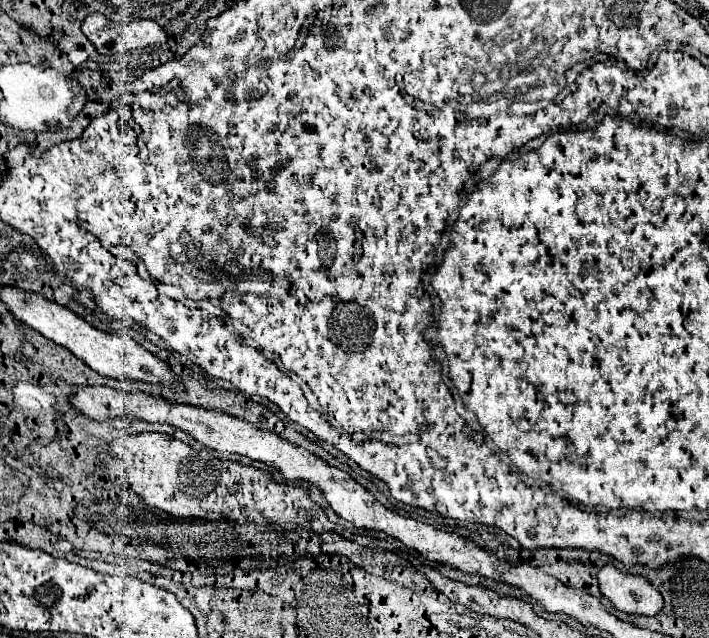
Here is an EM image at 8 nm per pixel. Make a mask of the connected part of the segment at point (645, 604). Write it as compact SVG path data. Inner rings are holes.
M603 565L597 573L601 593L621 611L655 615L663 607L663 597L659 589L645 577L623 573L613 565Z

